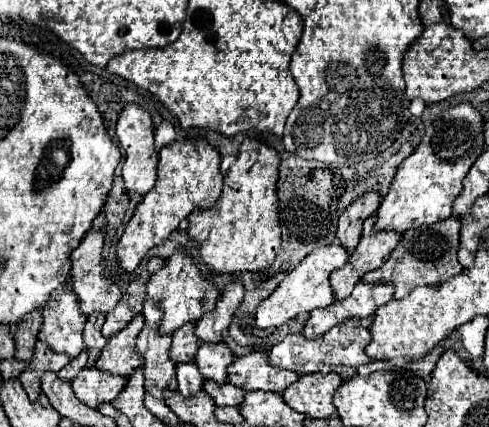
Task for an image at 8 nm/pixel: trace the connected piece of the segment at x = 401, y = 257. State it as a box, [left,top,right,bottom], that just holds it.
[362,218,462,298]

